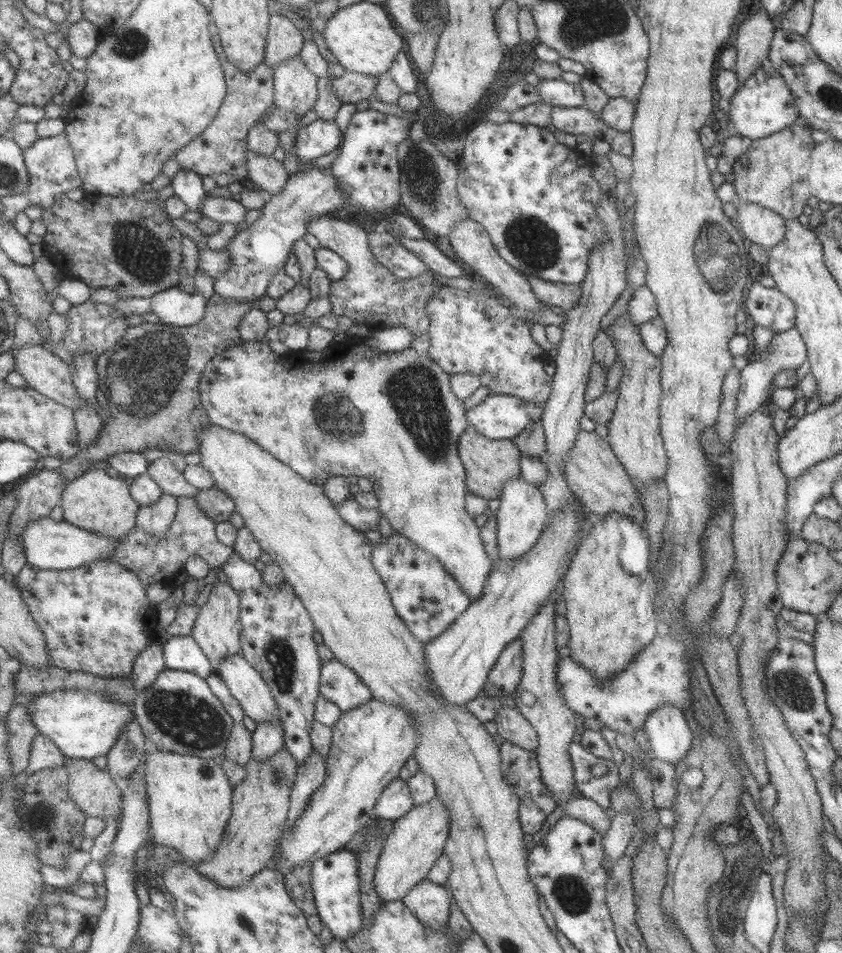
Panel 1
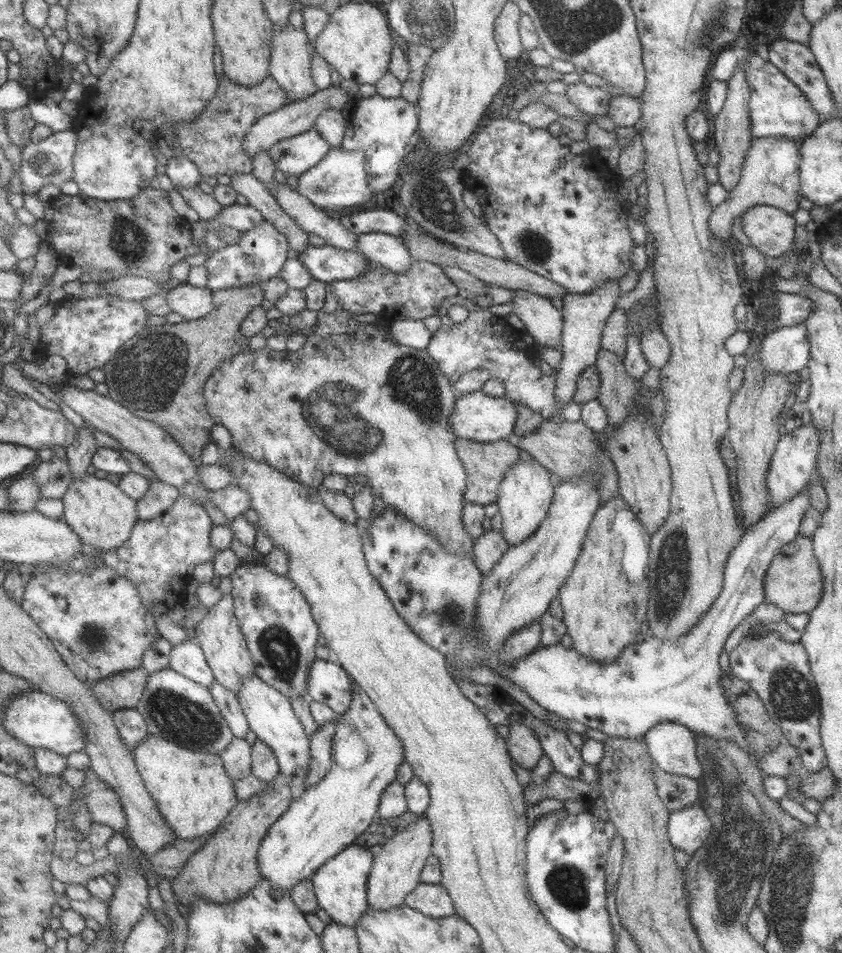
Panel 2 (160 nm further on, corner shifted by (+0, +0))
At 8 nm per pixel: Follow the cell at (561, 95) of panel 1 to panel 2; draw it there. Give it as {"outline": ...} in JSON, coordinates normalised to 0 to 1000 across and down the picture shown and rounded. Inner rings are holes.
{"outline":[[[689,84],[681,88],[672,88],[671,101],[691,119],[707,122],[715,121],[722,116],[726,101],[711,91],[696,90]]]}

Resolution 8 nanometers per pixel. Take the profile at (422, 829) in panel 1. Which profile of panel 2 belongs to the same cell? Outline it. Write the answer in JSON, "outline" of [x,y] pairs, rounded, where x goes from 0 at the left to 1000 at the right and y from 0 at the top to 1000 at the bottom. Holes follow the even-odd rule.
{"outline":[[[505,854],[495,855],[495,861],[481,871],[467,875],[467,878],[452,888],[452,894],[443,898],[442,910],[436,919],[435,948],[443,955],[460,955],[480,950],[480,941],[485,940],[499,928],[498,917],[505,902],[512,898],[512,868]]]}

